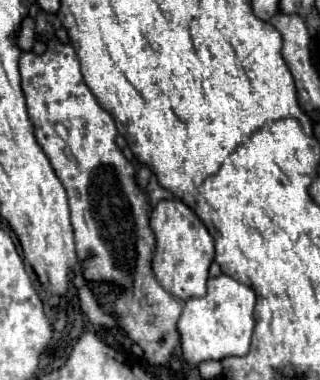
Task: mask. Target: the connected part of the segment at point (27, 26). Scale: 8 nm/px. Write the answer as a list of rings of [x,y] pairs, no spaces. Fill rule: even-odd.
[[[25,18],[23,24],[21,24],[21,32],[19,32],[19,48],[23,52],[31,52],[33,50],[33,44],[35,44],[35,34],[33,34],[33,28],[35,28],[35,22],[33,18]]]

